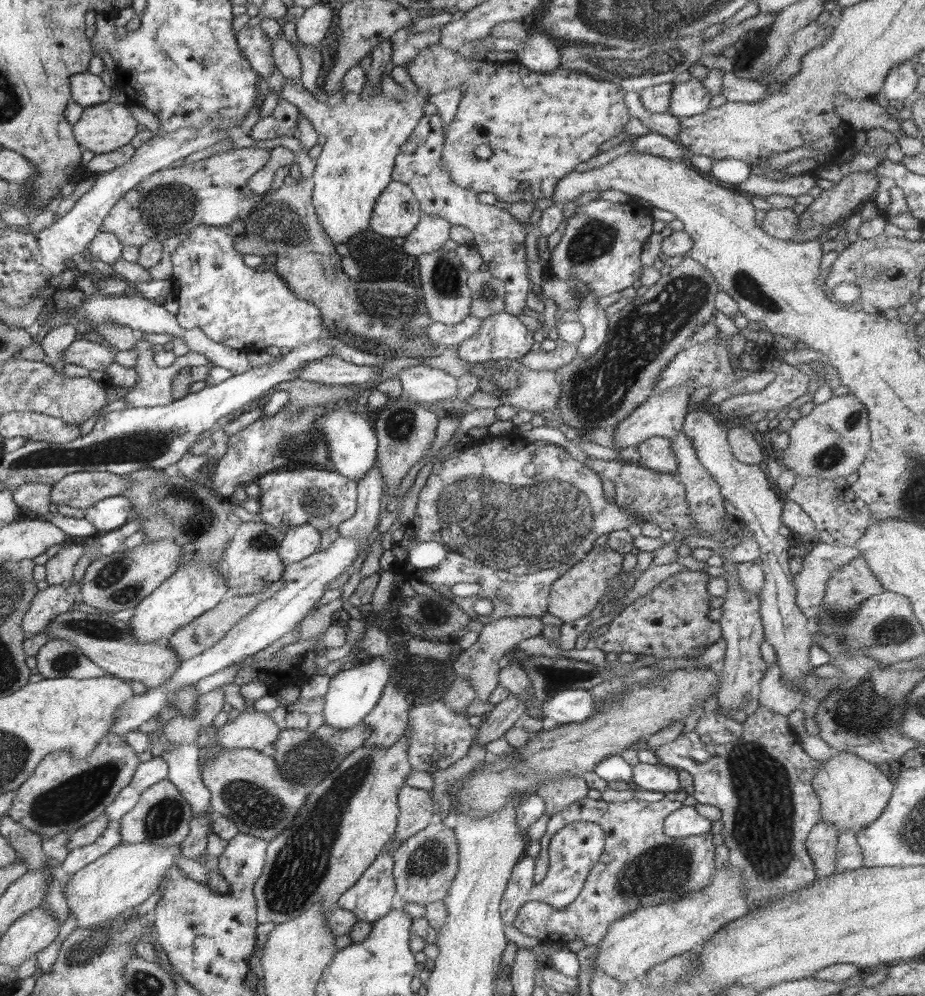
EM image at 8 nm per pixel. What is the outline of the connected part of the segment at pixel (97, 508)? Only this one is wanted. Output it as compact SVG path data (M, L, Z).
M121 494L108 497L85 508L85 519L92 523L103 534L116 530L132 520L131 501Z

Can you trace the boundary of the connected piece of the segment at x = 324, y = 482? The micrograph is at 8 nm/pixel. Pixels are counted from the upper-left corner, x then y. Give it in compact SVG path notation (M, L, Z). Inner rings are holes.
M304 469L304 470L281 470L280 472L268 472L256 480L259 488L257 501L260 509L257 515L261 522L277 528L280 532L286 532L292 527L301 524L309 524L322 532L328 528L337 528L342 521L354 516L357 511L357 482L342 476L339 472L330 470Z

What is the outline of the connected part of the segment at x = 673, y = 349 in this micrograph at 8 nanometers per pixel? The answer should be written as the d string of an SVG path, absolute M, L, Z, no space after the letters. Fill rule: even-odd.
M684 256L682 263L668 276L662 276L654 286L636 301L630 300L622 309L609 318L609 334L600 349L588 359L576 356L568 364L555 370L557 379L562 385L562 394L557 404L557 414L561 424L575 428L579 432L576 441L581 440L585 433L595 428L608 428L624 420L637 406L652 394L656 380L663 368L676 354L690 346L692 334L696 327L707 322L714 322L716 313L715 294L720 290L712 274L704 266L690 257Z

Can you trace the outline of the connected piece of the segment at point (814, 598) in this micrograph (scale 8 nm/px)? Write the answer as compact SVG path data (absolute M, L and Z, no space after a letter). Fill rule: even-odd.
M817 542L803 558L802 568L793 576L797 588L797 605L812 618L823 606L827 582L837 568L860 556L855 546L834 546Z

